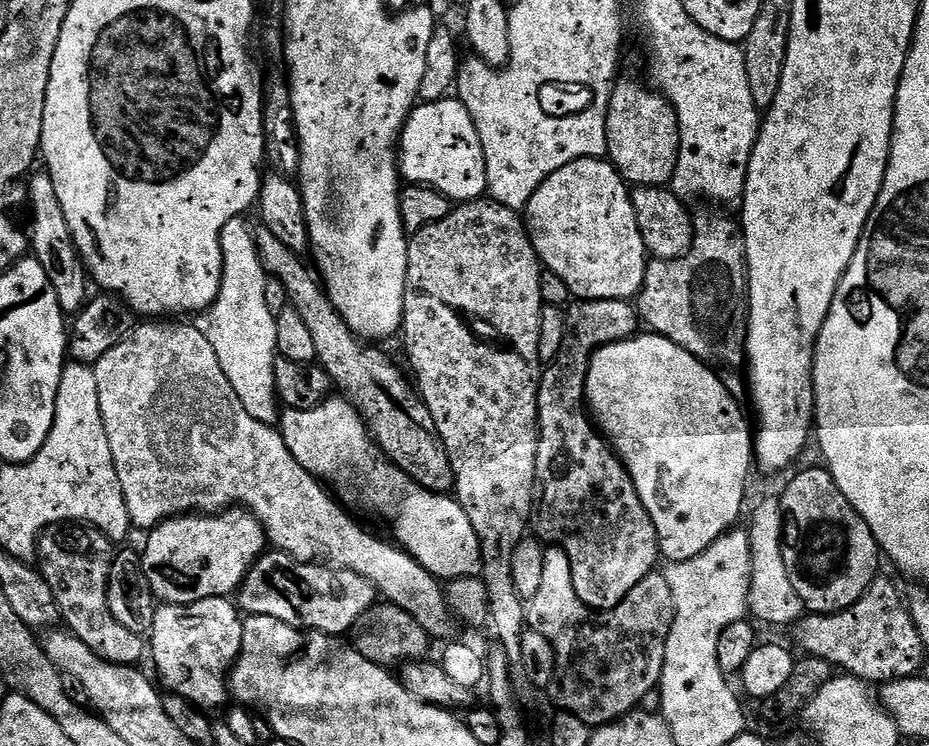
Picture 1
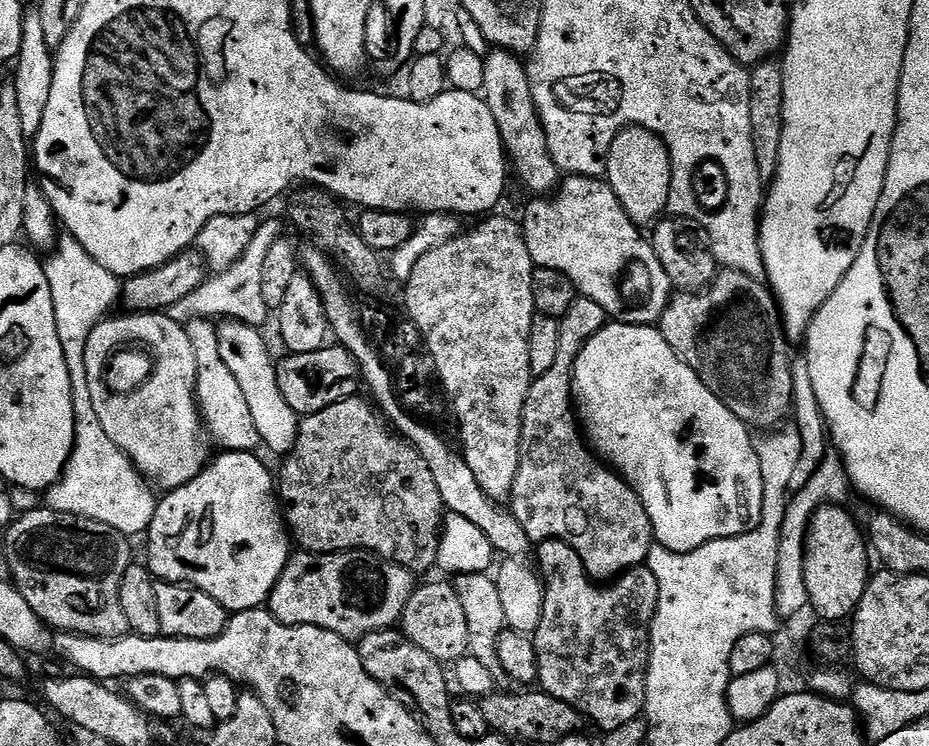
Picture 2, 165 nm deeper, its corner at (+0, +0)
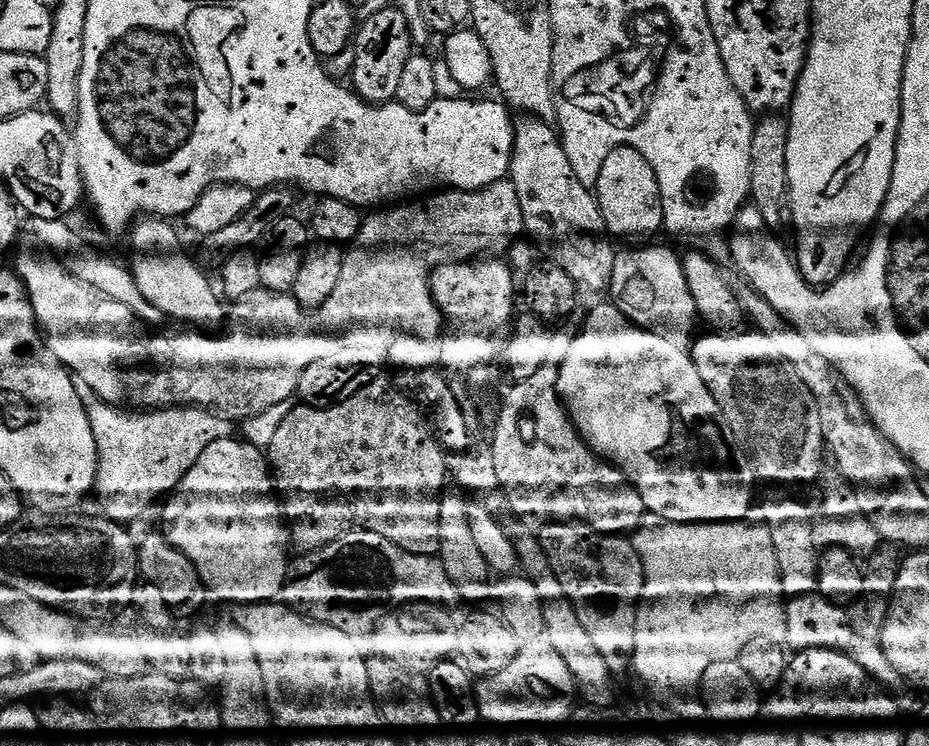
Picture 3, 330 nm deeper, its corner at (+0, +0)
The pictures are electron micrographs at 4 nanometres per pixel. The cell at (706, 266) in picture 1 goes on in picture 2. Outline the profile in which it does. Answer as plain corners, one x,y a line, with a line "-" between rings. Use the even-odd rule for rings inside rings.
721,267
717,271
716,277
711,280
706,287
695,292
677,291
669,300
666,310
661,314
658,321
660,333
666,338
666,342
674,350
674,354
678,354
678,358
682,358
682,362
686,362
692,369
700,375
702,382
718,397
723,404
732,411
739,420
743,420
749,426
755,426
758,430
771,430
785,419
784,415
793,411
792,407
792,362
793,353
788,353
790,341
784,335
784,325
780,318
780,310
776,303
775,296
772,295
767,283
750,278
750,274
742,274
733,268

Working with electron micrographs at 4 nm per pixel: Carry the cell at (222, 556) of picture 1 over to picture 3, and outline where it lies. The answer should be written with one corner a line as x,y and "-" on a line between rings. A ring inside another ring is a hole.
229,438
210,442
210,446
206,446
206,450
202,450
202,458
198,458
198,462
194,462
194,466
188,471
186,478
182,478
182,482
176,487
175,492
167,497
166,503
168,505
164,508
164,525
162,525
164,537
168,539
170,546
174,546
182,554
186,554
186,558
190,558
190,562
194,562
196,572
215,599
217,596
220,600
229,600
232,606
243,606
245,604
272,602
283,593
284,577
290,563
290,555
288,556
288,552
290,553
290,532
282,519
282,508
273,492
274,481
270,475
267,455
243,439

